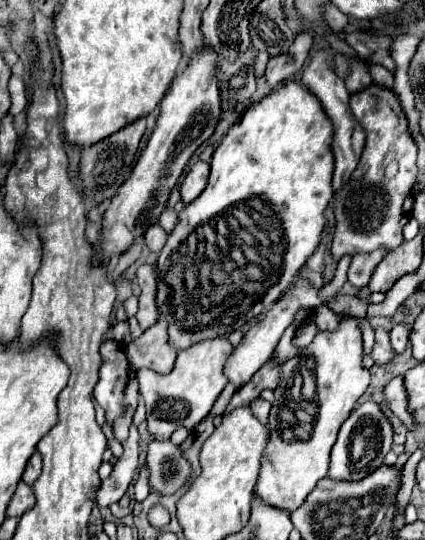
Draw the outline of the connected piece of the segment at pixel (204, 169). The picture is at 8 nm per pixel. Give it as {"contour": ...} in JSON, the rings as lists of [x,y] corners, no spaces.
{"contour":[[[198,161],[184,177],[182,185],[180,185],[180,193],[182,193],[182,201],[184,205],[192,203],[206,187],[208,183],[208,175],[210,175],[210,163]]]}

